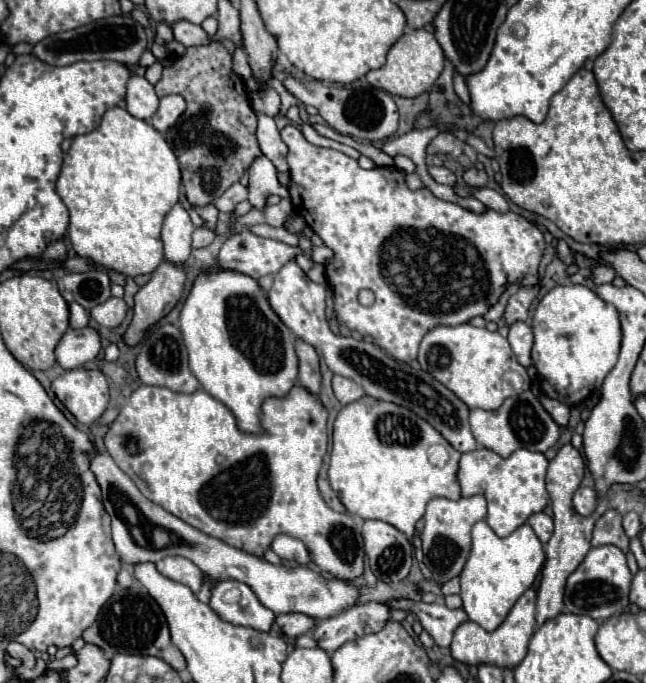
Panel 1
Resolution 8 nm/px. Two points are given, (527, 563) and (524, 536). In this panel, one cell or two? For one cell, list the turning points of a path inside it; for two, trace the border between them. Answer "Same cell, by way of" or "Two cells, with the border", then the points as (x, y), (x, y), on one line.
Same cell, by way of (526, 563)

